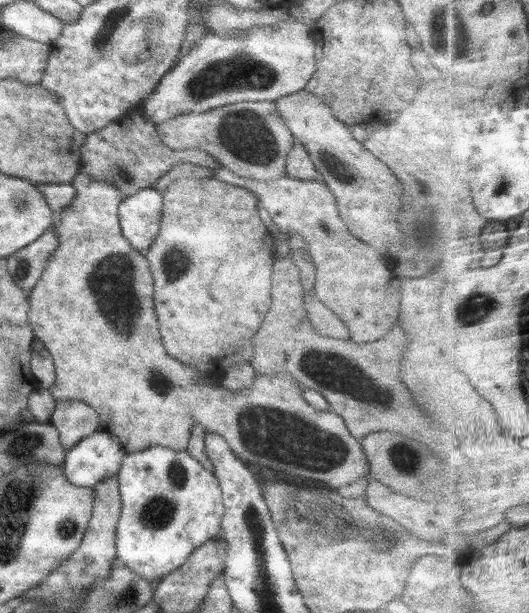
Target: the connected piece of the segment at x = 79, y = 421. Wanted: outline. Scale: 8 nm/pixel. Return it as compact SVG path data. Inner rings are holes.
M56 401L48 420L58 430L60 443L66 452L100 426L100 416L82 401Z

